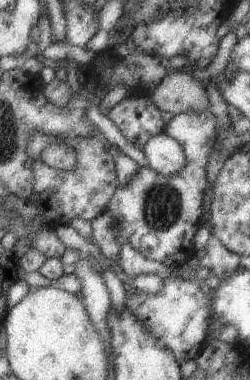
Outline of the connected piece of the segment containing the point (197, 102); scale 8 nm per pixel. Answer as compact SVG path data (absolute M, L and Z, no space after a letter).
M168 69L162 80L151 90L150 98L159 111L165 110L172 115L209 108L204 82L197 80L188 69Z

